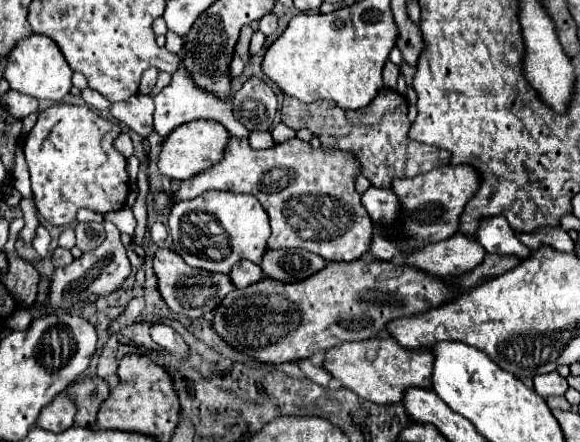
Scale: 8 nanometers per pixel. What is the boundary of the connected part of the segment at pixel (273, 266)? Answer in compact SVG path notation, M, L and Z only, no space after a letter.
M304 249L266 251L262 257L262 263L260 263L266 277L278 279L284 283L292 283L292 281L310 277L324 265L326 265L326 261L322 257L316 257L314 253L308 253Z

